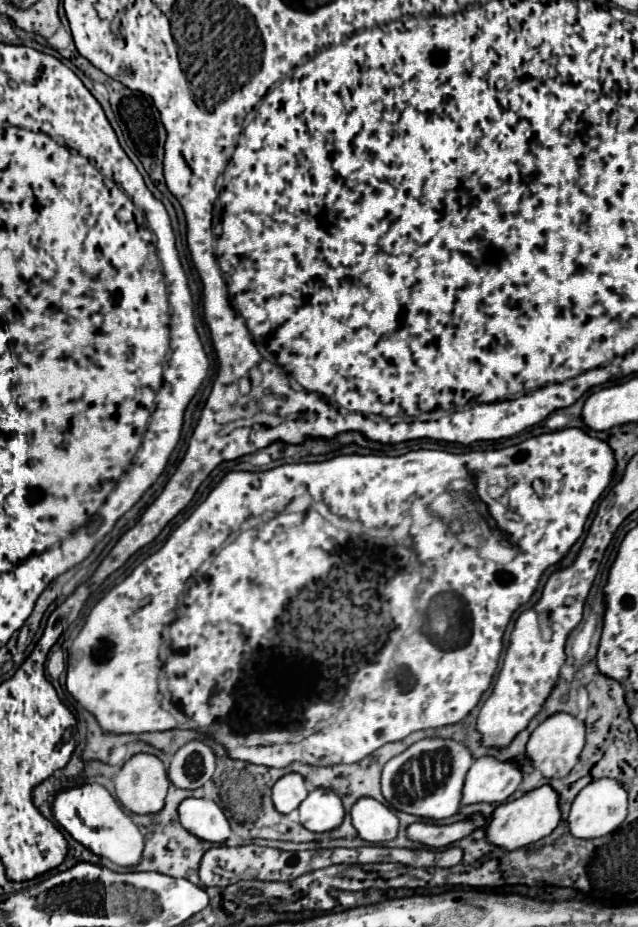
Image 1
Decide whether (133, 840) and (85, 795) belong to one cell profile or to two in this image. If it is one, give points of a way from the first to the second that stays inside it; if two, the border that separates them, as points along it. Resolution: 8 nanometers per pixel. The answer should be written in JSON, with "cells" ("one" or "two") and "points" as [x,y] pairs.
{"cells":"one","points":[[106,816]]}

